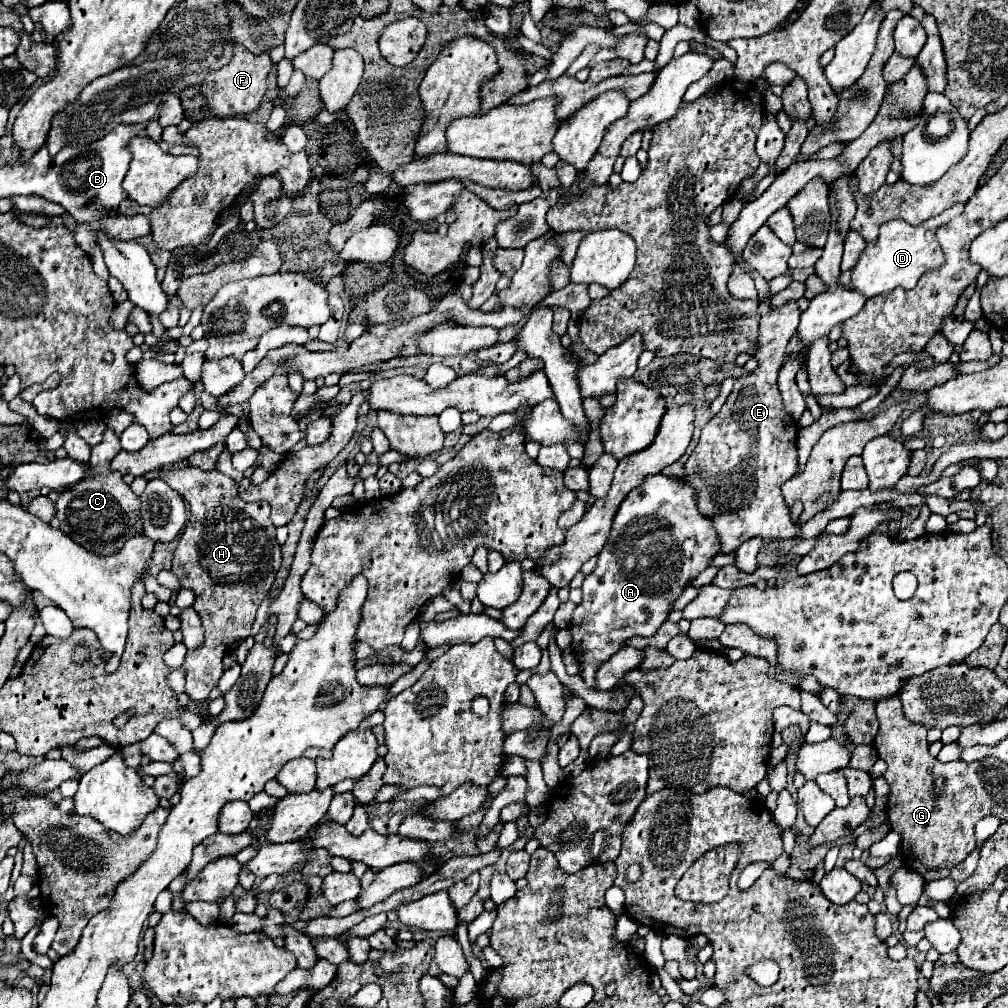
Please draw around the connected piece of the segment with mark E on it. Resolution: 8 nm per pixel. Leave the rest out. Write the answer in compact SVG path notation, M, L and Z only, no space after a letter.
M786 303L782 309L772 309L766 317L760 319L760 335L754 359L758 367L736 379L732 393L728 395L726 403L722 405L720 413L710 419L700 435L700 441L688 461L684 463L684 475L676 477L682 483L694 487L696 507L700 513L712 519L712 527L720 539L720 553L728 555L736 551L746 539L760 537L760 539L774 539L774 537L816 537L824 531L824 527L836 517L850 517L860 507L870 507L874 503L890 501L894 507L928 505L932 513L950 515L960 511L974 511L976 523L984 525L988 511L986 505L978 499L968 501L948 501L948 499L929 495L923 497L918 493L896 493L894 489L884 491L842 491L832 507L817 513L804 525L796 527L790 519L790 511L784 503L780 493L780 485L788 481L798 471L798 453L796 453L796 423L792 423L792 415L784 411L784 403L778 391L778 371L784 363L786 345L792 339L798 327L800 311L796 303Z

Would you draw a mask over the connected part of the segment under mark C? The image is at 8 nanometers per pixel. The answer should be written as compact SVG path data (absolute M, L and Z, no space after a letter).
M112 429L104 431L104 439L92 447L92 457L88 461L90 475L76 483L72 489L62 489L60 499L56 501L60 529L88 551L96 551L96 555L112 555L120 551L120 547L138 533L144 533L140 523L140 499L132 493L132 489L122 481L120 473L112 473L108 469L112 457L120 451L120 441Z

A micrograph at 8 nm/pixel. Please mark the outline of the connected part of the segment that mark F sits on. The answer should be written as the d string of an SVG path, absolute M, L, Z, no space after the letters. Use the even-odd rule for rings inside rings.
M234 43L230 63L218 71L208 73L202 83L202 95L206 99L210 113L214 117L238 117L238 115L248 115L256 111L266 93L266 77L270 67L272 67L272 61L268 53L252 55L248 49Z

